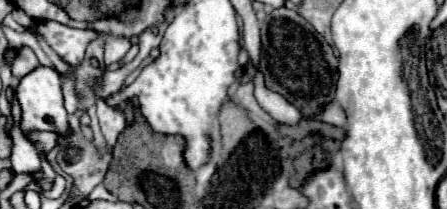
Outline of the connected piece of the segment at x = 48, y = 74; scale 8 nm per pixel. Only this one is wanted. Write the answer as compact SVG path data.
M39 64L31 74L23 76L19 86L17 86L17 100L21 106L21 132L23 136L31 136L33 132L43 132L43 130L53 130L59 132L61 136L69 130L69 116L63 108L63 94L61 94L61 78L59 72L53 70L51 66Z

